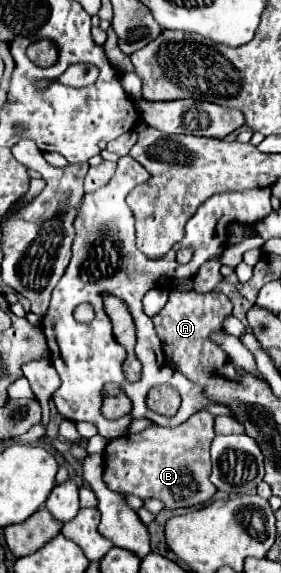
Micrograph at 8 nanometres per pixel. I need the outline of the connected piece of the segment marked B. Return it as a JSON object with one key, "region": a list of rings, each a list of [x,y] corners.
{"region":[[[197,411],[191,419],[177,427],[147,427],[137,435],[117,437],[107,443],[103,451],[105,483],[117,493],[131,493],[141,499],[155,497],[167,509],[193,507],[211,501],[217,487],[209,481],[211,459],[209,447],[215,439],[215,417],[207,411]]]}

